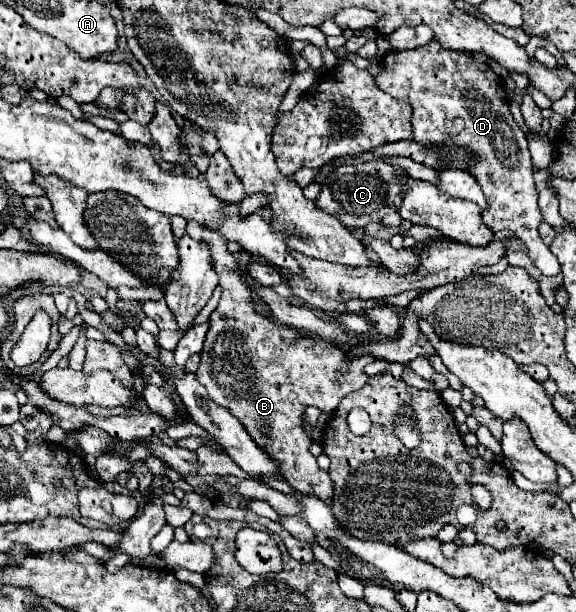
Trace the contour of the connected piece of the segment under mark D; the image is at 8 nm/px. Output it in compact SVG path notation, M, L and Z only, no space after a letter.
M432 39L416 49L390 51L390 55L382 59L380 69L382 73L376 77L378 87L384 93L408 97L412 101L414 141L428 145L452 139L474 153L476 163L470 167L470 173L478 179L490 201L490 209L482 211L482 217L492 231L514 231L528 245L528 255L542 275L560 275L558 259L554 259L552 251L538 235L542 213L538 211L538 191L530 171L532 159L528 141L508 109L502 79L492 67L474 59L470 53L446 51L436 39Z

